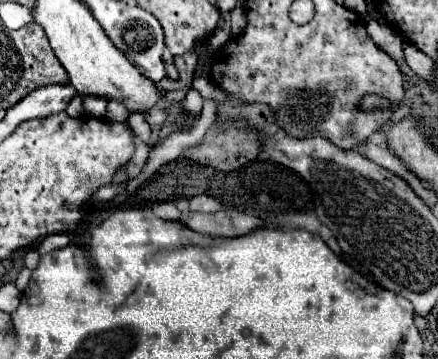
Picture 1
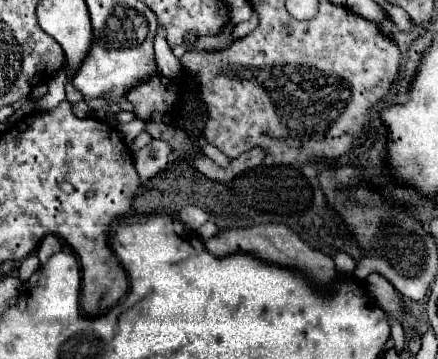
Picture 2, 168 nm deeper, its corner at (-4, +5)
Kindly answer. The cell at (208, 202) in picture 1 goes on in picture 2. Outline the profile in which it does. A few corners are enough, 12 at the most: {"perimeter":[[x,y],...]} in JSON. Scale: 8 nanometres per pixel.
{"perimeter":[[188,206],[180,212],[180,222],[196,232],[210,216]]}

